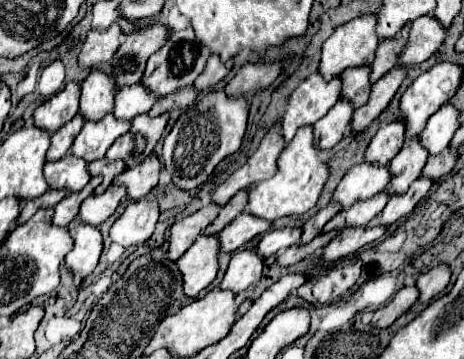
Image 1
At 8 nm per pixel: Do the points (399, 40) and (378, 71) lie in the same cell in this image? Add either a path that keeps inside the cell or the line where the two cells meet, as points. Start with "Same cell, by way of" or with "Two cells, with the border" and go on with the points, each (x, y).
Same cell, by way of (384, 54)

